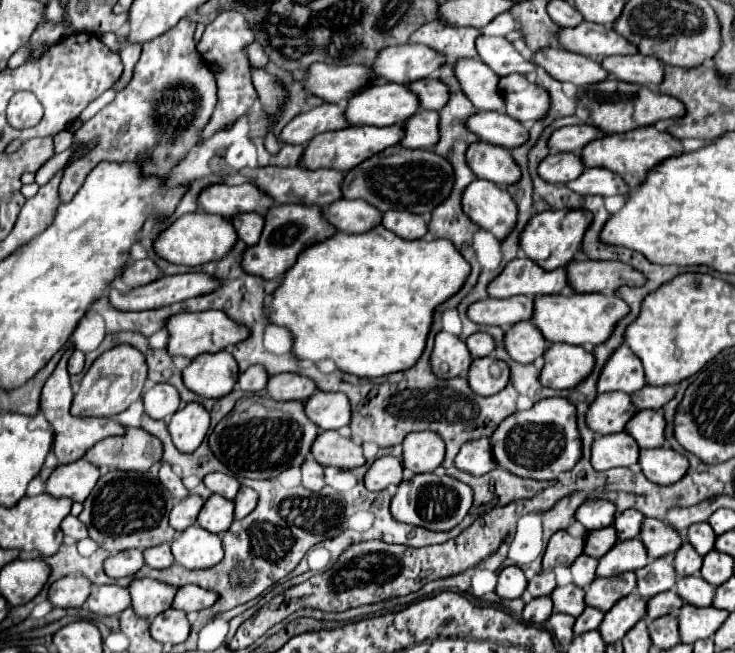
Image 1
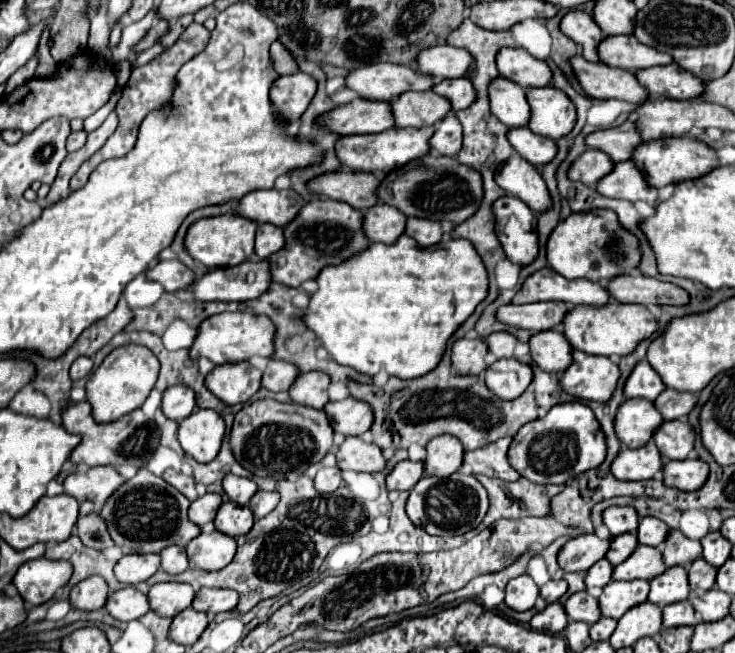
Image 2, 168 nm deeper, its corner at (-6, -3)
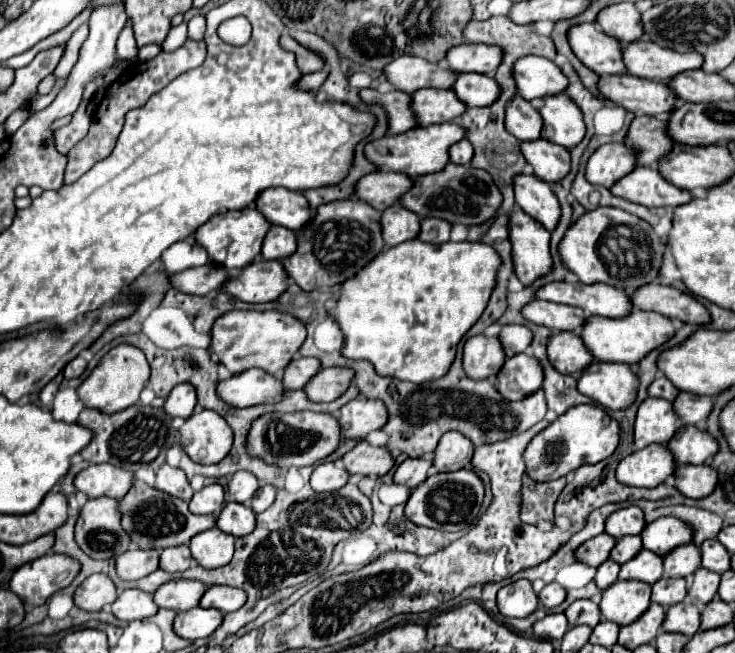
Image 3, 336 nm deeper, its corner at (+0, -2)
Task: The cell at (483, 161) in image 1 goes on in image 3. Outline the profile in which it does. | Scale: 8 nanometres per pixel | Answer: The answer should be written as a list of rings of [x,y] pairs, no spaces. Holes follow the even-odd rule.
[[[520,174],[514,180],[514,192],[516,192],[516,204],[530,218],[540,222],[548,232],[552,232],[558,226],[562,210],[550,184],[542,182],[536,176]]]

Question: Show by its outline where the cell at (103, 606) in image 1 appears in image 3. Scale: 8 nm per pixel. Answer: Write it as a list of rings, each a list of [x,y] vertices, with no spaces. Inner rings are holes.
[[[130,588],[116,598],[116,602],[112,604],[112,612],[118,620],[132,622],[132,620],[144,620],[154,616],[158,612],[158,606],[152,594],[138,588]]]

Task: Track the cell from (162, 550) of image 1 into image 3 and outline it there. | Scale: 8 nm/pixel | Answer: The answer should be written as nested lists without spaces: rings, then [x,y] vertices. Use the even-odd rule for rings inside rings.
[[[188,546],[164,548],[160,554],[160,568],[166,572],[182,572],[190,568],[190,564],[192,564],[192,554]]]

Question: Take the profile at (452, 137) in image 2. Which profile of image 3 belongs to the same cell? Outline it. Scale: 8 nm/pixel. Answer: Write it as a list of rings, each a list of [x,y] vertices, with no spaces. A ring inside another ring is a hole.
[[[462,140],[460,144],[454,144],[454,146],[452,146],[450,160],[452,160],[454,164],[464,164],[464,166],[468,166],[470,160],[472,160],[472,154],[474,154],[472,144],[470,144],[468,140]]]

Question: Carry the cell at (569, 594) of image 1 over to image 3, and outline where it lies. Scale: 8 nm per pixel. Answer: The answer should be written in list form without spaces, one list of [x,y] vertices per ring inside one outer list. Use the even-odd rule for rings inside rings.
[[[576,600],[564,614],[572,626],[586,624],[586,626],[594,628],[602,620],[600,608],[592,600]]]

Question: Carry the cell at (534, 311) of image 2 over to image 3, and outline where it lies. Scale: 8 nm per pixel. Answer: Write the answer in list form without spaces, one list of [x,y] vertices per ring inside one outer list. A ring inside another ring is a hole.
[[[534,300],[524,306],[522,310],[524,318],[528,318],[534,324],[542,324],[550,328],[552,332],[564,332],[564,330],[578,330],[586,322],[586,312],[574,306],[564,306],[556,302],[544,302]]]

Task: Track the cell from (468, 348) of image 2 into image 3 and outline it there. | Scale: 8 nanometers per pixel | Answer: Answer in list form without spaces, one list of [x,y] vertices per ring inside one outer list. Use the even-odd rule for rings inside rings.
[[[472,336],[464,344],[464,370],[474,380],[496,376],[506,362],[506,354],[498,336]]]

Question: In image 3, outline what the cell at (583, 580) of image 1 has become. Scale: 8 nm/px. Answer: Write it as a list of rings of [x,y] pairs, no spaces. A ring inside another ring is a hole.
[[[606,560],[604,564],[598,566],[598,572],[596,572],[596,586],[600,590],[608,588],[610,584],[614,584],[618,580],[618,572],[620,572],[620,564],[614,562],[614,560]]]

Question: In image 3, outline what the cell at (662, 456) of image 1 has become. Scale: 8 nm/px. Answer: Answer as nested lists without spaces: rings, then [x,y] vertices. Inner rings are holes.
[[[682,464],[676,470],[676,488],[686,496],[686,498],[706,498],[712,494],[712,488],[718,484],[718,472],[708,466],[694,466],[694,464]]]

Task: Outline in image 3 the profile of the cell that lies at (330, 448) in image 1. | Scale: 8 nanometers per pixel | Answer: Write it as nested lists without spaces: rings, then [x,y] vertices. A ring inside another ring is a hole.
[[[362,440],[342,458],[342,464],[350,474],[384,476],[394,466],[394,458],[388,452],[388,448],[372,446],[366,440]]]

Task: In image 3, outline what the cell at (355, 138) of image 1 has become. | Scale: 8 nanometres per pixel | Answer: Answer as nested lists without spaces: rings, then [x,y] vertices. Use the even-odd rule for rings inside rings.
[[[448,122],[448,124],[432,124],[432,126],[420,126],[414,128],[412,132],[404,132],[398,136],[384,136],[380,140],[368,142],[366,144],[366,156],[370,162],[380,166],[382,170],[392,170],[392,172],[402,172],[410,178],[416,176],[426,176],[444,170],[444,166],[450,162],[448,150],[452,144],[460,142],[466,138],[466,130],[458,122]]]

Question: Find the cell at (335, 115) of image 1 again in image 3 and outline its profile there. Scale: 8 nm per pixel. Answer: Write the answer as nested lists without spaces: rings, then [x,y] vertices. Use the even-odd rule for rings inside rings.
[[[372,88],[360,90],[360,98],[368,104],[376,102],[384,106],[390,118],[390,134],[402,134],[418,126],[414,110],[412,110],[412,96],[408,92],[390,92],[390,94],[380,94]]]

